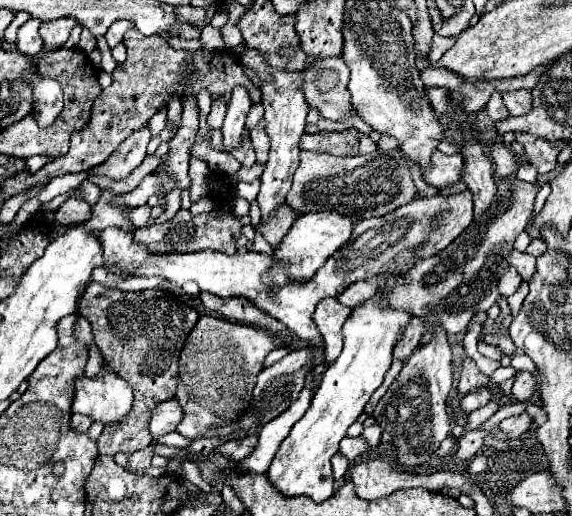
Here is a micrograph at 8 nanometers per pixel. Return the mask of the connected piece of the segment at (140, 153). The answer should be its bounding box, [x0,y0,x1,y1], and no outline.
[85,127,149,181]

